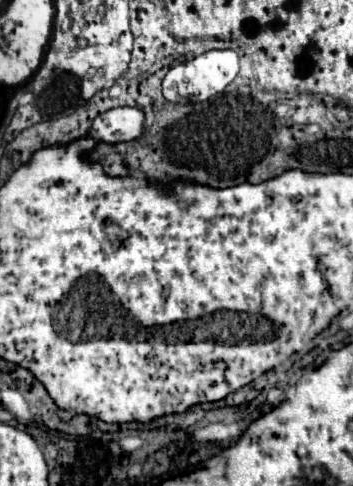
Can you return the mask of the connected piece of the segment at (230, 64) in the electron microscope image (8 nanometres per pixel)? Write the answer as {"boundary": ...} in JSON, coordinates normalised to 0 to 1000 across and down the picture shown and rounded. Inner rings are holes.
{"boundary":[[[598,103],[484,140],[462,165],[467,202],[487,212],[572,210],[632,191],[677,148],[677,115],[660,103]]]}

